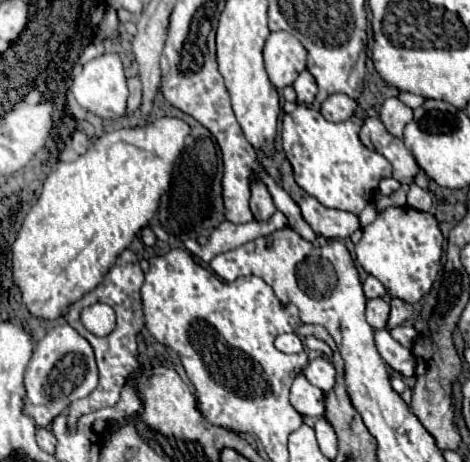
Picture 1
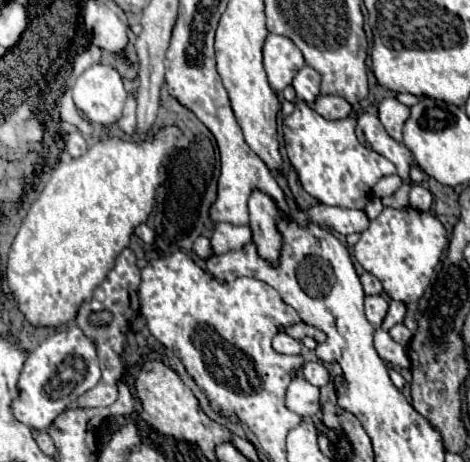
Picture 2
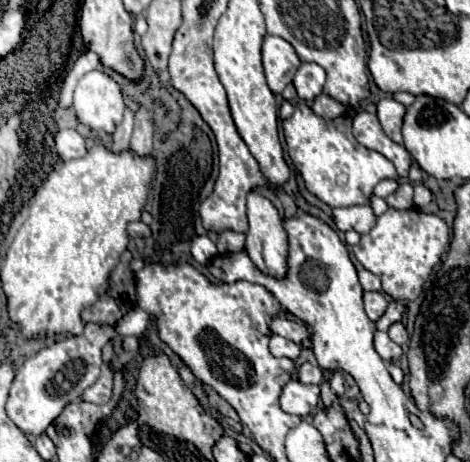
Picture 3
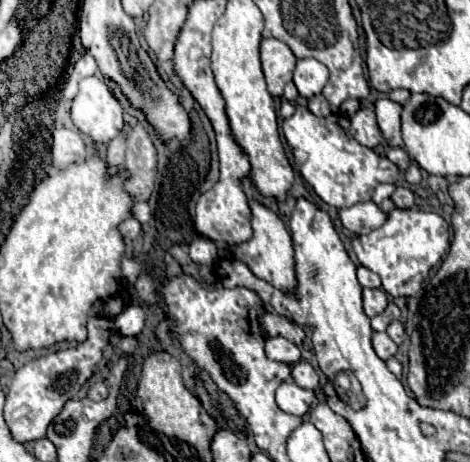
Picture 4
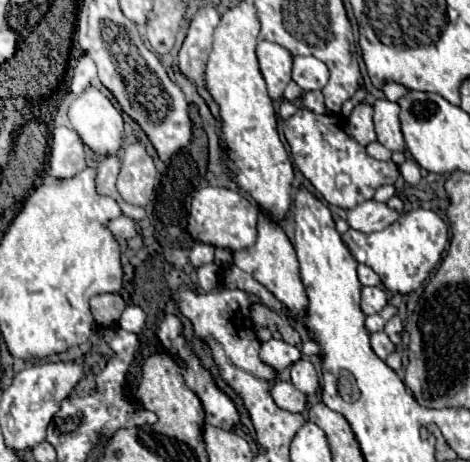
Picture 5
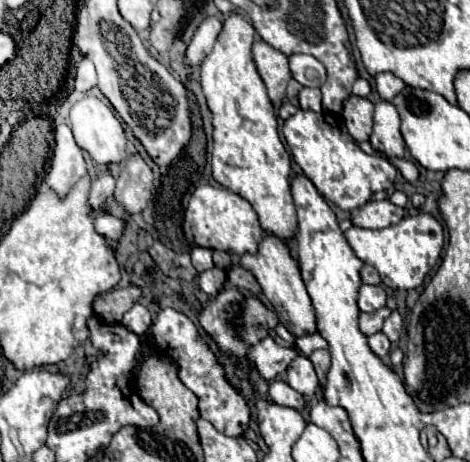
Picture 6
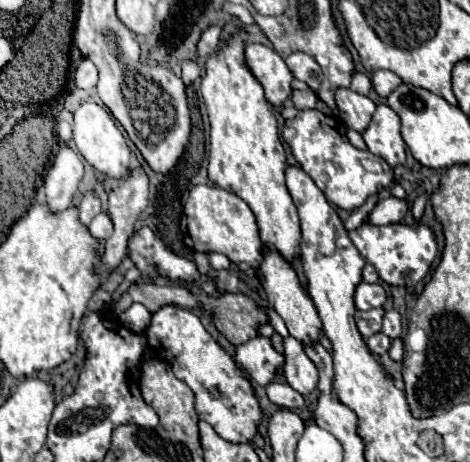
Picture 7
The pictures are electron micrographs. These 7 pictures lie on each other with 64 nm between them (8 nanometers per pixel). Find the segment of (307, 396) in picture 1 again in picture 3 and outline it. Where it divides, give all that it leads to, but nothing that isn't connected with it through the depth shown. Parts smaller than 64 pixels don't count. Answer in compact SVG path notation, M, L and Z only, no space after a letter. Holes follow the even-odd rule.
M290 380L282 392L280 392L280 408L294 416L308 416L318 406L320 388L318 386L306 386L298 380Z

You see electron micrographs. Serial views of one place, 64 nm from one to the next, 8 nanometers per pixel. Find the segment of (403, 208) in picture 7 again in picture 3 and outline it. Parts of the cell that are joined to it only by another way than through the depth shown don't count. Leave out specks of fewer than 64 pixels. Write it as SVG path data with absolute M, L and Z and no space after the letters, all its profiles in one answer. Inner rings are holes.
M370 206L334 208L332 216L334 216L334 222L336 222L338 230L342 230L342 232L356 230L358 234L368 234L378 220L378 216L372 212Z

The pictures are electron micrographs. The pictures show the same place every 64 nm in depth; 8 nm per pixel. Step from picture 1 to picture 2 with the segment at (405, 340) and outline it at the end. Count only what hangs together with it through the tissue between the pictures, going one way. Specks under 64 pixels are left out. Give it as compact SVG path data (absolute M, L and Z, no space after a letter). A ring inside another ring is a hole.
M396 324L396 326L390 330L390 336L392 336L398 344L402 344L402 346L408 346L408 342L410 342L410 338L412 338L410 330L408 330L404 324Z

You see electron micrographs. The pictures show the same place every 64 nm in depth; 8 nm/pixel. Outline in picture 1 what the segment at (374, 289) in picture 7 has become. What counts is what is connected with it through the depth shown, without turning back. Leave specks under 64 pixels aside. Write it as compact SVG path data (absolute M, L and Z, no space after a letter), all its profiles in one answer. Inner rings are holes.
M372 298L366 302L366 320L374 330L386 328L386 320L390 314L390 306L382 298Z

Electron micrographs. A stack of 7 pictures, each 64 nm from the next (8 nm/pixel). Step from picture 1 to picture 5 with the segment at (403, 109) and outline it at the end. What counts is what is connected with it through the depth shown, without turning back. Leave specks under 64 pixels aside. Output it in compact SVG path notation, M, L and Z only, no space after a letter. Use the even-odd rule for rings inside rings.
M376 100L374 104L374 128L376 142L386 146L392 152L404 152L404 140L398 120L400 106L390 100Z

